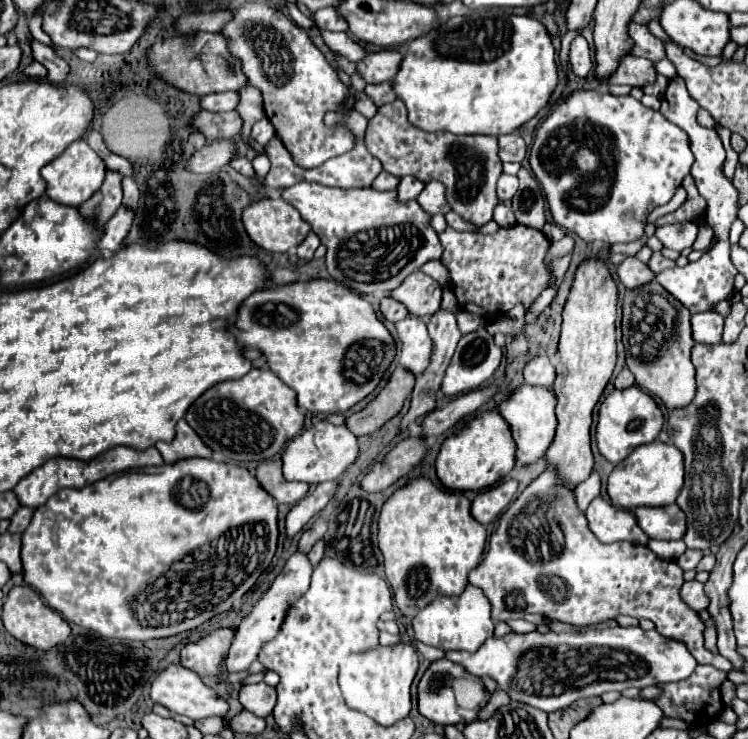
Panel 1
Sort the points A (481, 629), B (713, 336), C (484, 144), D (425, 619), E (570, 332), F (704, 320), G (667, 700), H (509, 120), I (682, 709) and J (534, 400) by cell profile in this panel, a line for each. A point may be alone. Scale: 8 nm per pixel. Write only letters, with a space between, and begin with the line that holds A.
A D
B F
C
E
G I
H
J

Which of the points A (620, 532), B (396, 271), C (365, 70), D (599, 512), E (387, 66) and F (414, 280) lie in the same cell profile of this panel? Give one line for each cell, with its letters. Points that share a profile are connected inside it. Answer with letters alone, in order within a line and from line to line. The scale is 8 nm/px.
A D
B
C E
F

